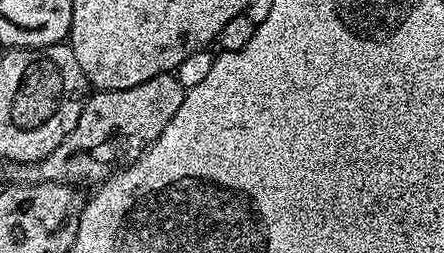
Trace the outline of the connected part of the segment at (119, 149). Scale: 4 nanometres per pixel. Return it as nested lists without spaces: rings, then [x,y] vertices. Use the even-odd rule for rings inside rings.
[[[174,74],[157,76],[128,90],[98,90],[87,95],[80,122],[76,122],[72,134],[68,134],[68,138],[64,138],[64,142],[60,142],[60,146],[48,154],[48,158],[19,167],[17,179],[40,184],[70,182],[78,172],[78,160],[91,160],[94,164],[118,164],[114,166],[134,163],[152,142],[160,138],[164,126],[172,122],[176,110],[180,110],[180,102],[184,102],[186,88],[176,77]]]

